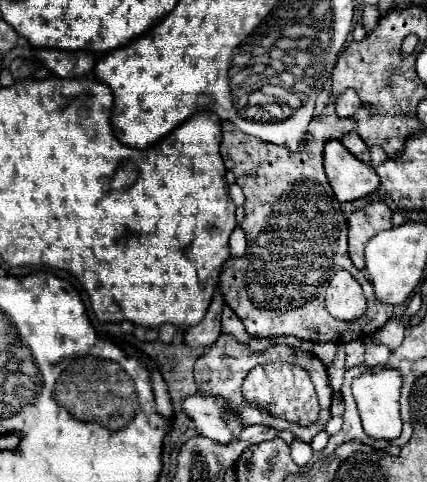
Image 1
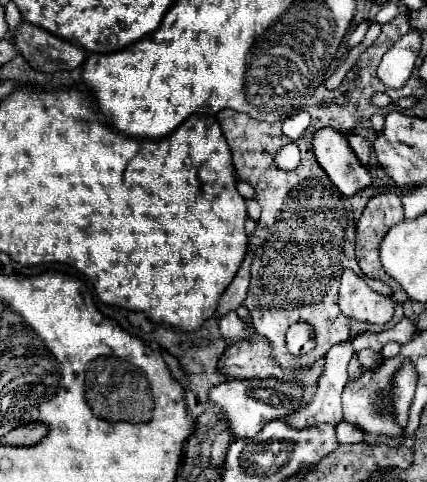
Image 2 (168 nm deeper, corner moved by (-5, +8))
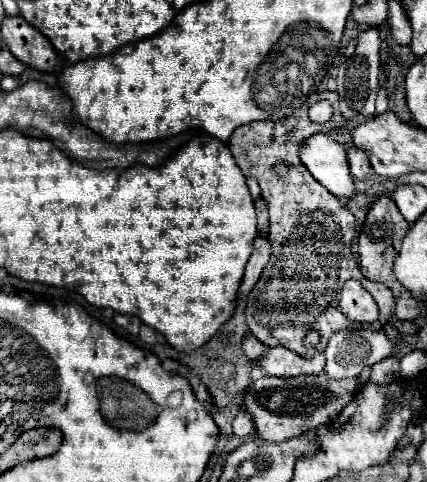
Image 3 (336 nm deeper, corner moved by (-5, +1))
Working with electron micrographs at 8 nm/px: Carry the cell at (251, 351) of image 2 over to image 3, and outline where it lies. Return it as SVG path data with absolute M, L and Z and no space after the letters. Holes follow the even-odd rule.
M266 347L264 357L254 365L266 375L296 377L296 375L322 373L326 359L322 353L314 353L310 359L304 359L294 351L286 351L284 347Z

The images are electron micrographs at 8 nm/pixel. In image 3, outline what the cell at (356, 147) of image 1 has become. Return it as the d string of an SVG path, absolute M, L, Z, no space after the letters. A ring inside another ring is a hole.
M350 147L348 149L348 163L350 163L350 173L354 179L364 179L368 175L368 171L372 169L368 159L366 159L366 153L358 151L356 147Z

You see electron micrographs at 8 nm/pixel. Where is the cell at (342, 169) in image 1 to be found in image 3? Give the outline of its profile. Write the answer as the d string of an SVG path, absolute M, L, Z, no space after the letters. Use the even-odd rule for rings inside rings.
M316 133L302 143L300 161L338 199L350 199L354 195L354 179L348 171L346 151L326 133Z

